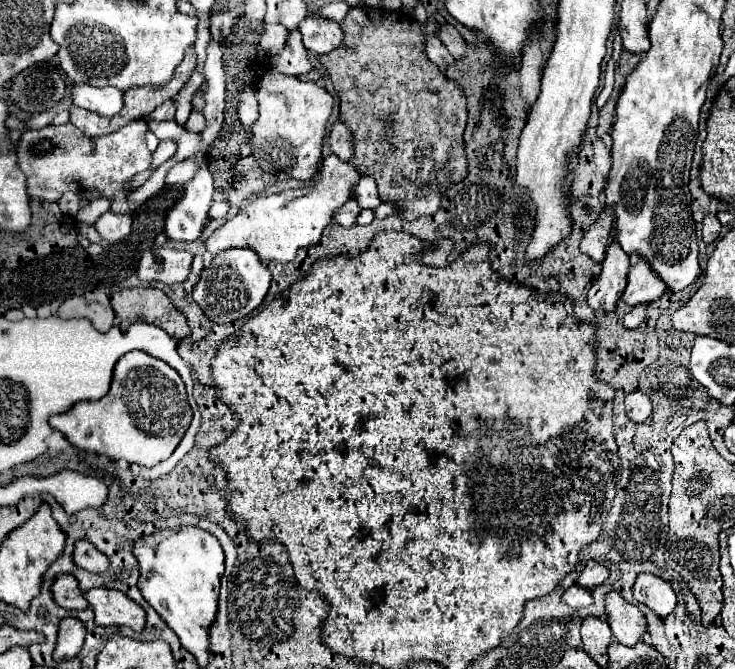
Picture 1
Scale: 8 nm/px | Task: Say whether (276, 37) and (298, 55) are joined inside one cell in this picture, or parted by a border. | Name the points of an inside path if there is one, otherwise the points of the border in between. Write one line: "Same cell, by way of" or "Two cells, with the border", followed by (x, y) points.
Two cells, with the border (271, 55), (280, 54), (280, 52), (282, 52), (284, 46), (286, 45), (286, 40), (288, 39), (288, 34), (290, 34), (290, 31)

